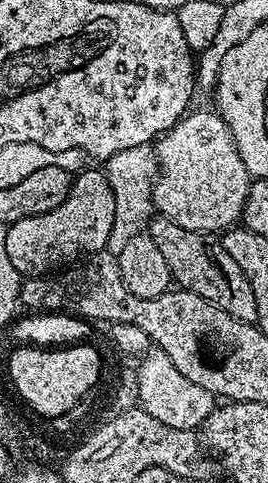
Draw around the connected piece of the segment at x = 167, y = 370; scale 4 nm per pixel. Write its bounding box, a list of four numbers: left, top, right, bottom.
[137,347,217,431]

